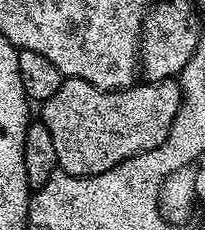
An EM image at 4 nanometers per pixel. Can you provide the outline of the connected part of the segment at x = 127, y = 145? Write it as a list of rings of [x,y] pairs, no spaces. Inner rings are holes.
[[[64,77],[61,87],[57,87],[57,91],[53,91],[53,95],[49,95],[47,101],[42,102],[41,119],[45,127],[49,127],[49,136],[53,139],[53,148],[57,151],[59,160],[58,168],[74,177],[95,177],[135,153],[142,153],[154,145],[160,145],[171,130],[180,100],[181,86],[175,79],[136,83],[121,89],[102,89],[85,79]]]

